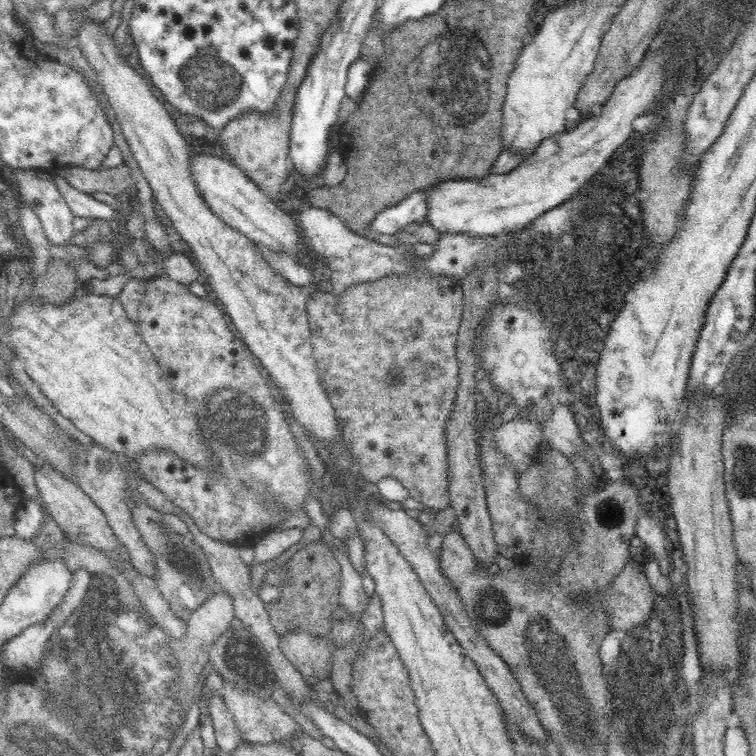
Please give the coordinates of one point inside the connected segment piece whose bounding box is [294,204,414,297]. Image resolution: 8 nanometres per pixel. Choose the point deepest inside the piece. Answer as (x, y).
(352, 258)

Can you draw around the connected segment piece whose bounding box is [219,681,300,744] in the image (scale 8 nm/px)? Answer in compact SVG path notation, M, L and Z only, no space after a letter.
M228 681L224 682L219 696L224 701L228 711L232 713L232 717L236 721L236 727L240 731L240 737L245 742L270 744L270 742L276 742L276 740L288 740L300 729L296 721L290 715L284 713L272 698L262 699L258 695L242 691L238 688L238 685L232 685Z

